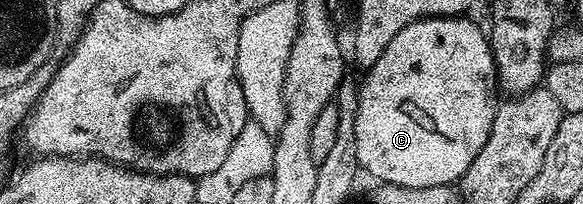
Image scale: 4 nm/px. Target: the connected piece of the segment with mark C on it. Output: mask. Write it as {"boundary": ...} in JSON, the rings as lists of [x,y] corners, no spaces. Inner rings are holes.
{"boundary":[[[457,16],[454,18],[420,18],[411,22],[378,56],[373,66],[367,67],[364,83],[359,83],[358,110],[354,120],[354,140],[358,148],[356,157],[359,169],[376,177],[377,183],[389,182],[390,184],[402,184],[402,188],[434,188],[435,186],[452,186],[463,178],[466,168],[474,164],[474,156],[482,152],[482,144],[486,144],[486,136],[490,136],[490,128],[494,124],[496,107],[498,105],[498,85],[496,79],[495,60],[489,46],[489,35],[476,22],[471,22],[471,17]]]}

